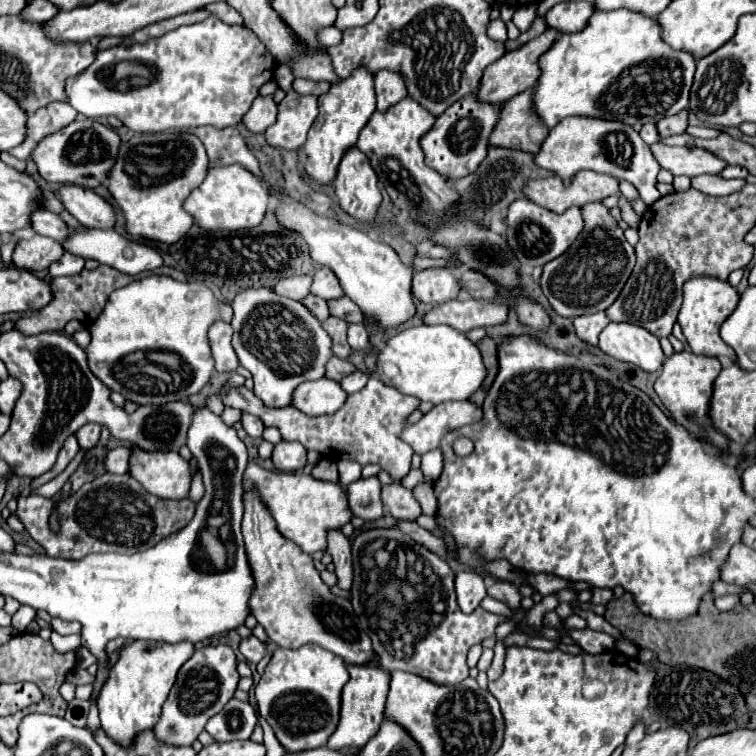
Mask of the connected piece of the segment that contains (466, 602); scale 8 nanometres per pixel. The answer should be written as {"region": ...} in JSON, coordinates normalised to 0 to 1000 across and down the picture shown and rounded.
{"region":[[[608,755],[603,758],[603,787],[606,800],[614,811],[624,811],[635,795],[643,790],[640,763],[630,755]]]}

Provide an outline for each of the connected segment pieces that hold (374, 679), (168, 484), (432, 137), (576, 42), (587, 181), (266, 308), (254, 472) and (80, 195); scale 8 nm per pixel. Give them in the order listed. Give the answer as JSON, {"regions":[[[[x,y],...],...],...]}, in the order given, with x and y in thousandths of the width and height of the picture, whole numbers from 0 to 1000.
{"regions":[[[[492,869],[487,882],[460,882],[463,901],[455,906],[452,914],[452,940],[450,956],[434,978],[437,991],[455,991],[455,988],[479,988],[489,975],[497,972],[503,954],[508,951],[508,933],[513,922],[513,888],[503,885],[503,872]]],[[[175,594],[172,628],[183,634],[193,649],[212,660],[249,660],[254,620],[230,597],[185,597]]],[[[614,126],[585,152],[579,152],[574,168],[556,184],[566,221],[582,226],[582,231],[593,231],[598,239],[627,229],[635,213],[643,208],[646,181],[659,160],[659,144],[659,139],[635,136],[627,126]]],[[[815,12],[788,15],[770,41],[741,46],[725,70],[712,78],[712,89],[714,104],[704,123],[704,149],[712,152],[725,171],[730,171],[735,163],[754,152],[802,155],[804,160],[820,160],[828,165],[870,163],[881,152],[894,152],[910,142],[921,81],[915,73],[892,67],[873,52],[873,33],[868,25],[831,12]]],[[[767,226],[767,231],[762,231],[754,245],[746,245],[741,234],[730,231],[722,237],[698,239],[693,247],[693,255],[701,266],[733,282],[746,282],[757,271],[770,274],[783,266],[796,266],[807,258],[815,258],[817,253],[815,234],[783,226]]],[[[331,380],[325,385],[317,385],[312,396],[307,398],[310,419],[307,419],[307,456],[315,470],[315,478],[323,488],[333,493],[336,501],[336,520],[354,536],[354,538],[378,538],[386,530],[389,515],[413,501],[423,501],[431,496],[431,480],[439,472],[439,446],[429,438],[426,427],[402,406],[399,398],[381,396],[373,390],[365,390],[360,380]]],[[[331,612],[323,623],[323,647],[341,644],[344,657],[354,668],[370,705],[394,718],[405,731],[415,734],[418,729],[431,729],[434,724],[434,702],[452,700],[466,689],[466,676],[460,671],[458,649],[450,639],[423,636],[413,628],[402,626],[376,626],[376,623],[352,623],[339,612]]],[[[85,245],[79,253],[79,266],[85,274],[114,300],[127,300],[135,306],[153,300],[153,276],[138,266],[130,255],[103,245]]]]}

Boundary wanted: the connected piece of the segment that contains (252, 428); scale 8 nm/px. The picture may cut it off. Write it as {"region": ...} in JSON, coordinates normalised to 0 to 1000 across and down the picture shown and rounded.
{"region":[[[320,546],[317,560],[320,560],[320,565],[325,567],[325,573],[328,573],[331,578],[344,578],[344,575],[347,575],[349,562],[347,562],[347,557],[344,557],[341,552],[336,552],[336,549],[331,549],[331,546]]]}

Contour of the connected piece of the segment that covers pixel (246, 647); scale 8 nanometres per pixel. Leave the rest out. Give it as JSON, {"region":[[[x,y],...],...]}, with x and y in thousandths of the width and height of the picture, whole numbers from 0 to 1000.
{"region":[[[336,840],[328,843],[328,845],[320,845],[317,851],[317,864],[325,869],[328,877],[341,877],[349,866],[352,866],[352,856],[347,848],[341,848]]]}

